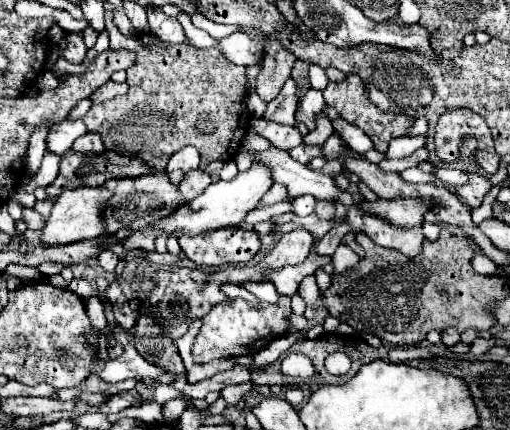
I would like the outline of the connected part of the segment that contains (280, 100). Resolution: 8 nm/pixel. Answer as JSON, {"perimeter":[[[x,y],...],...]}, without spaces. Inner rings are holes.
{"perimeter":[[[289,77],[289,81],[285,81],[281,93],[277,99],[273,99],[271,103],[267,103],[267,111],[263,115],[263,119],[273,121],[273,123],[283,123],[283,125],[298,126],[302,135],[309,133],[308,128],[297,122],[295,119],[295,111],[297,111],[299,99],[297,99],[297,81],[293,77]]]}

